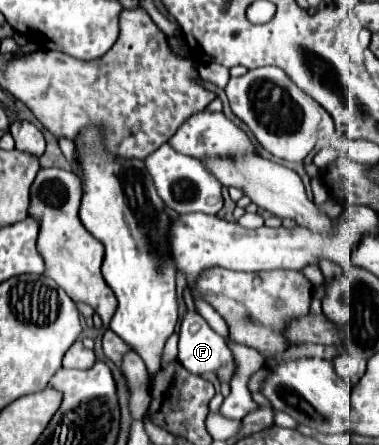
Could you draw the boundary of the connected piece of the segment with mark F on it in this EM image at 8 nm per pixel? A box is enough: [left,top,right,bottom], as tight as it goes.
[178,313,234,375]

